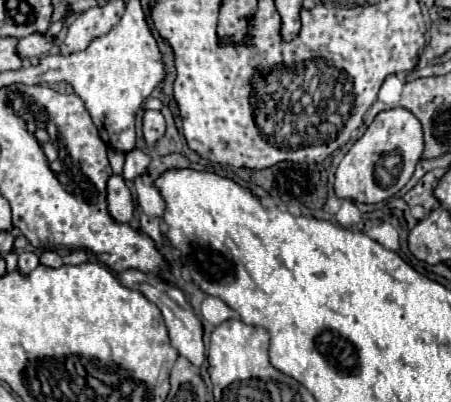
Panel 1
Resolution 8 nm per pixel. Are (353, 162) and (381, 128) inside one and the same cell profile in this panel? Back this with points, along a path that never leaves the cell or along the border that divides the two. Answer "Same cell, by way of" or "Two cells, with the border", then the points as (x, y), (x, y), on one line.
Same cell, by way of (365, 146)

